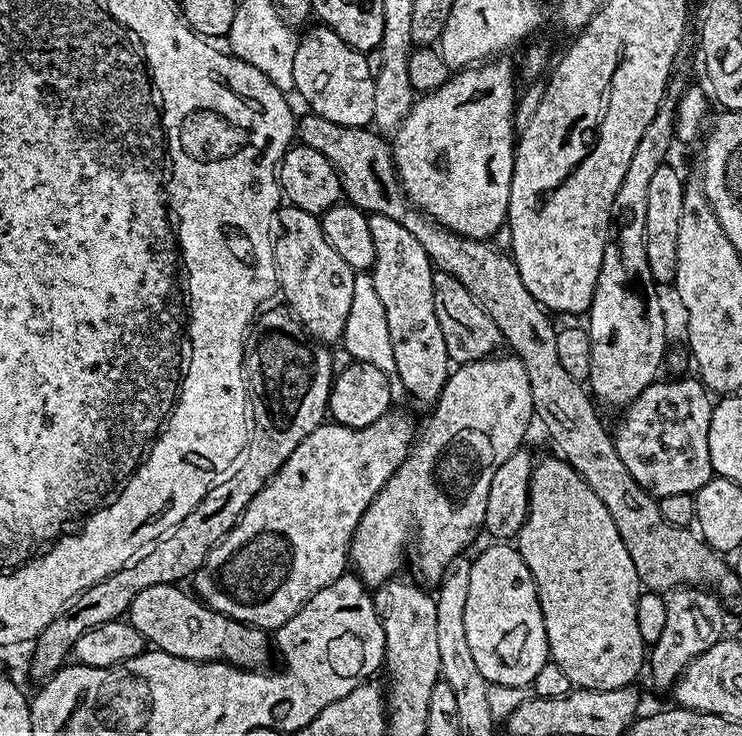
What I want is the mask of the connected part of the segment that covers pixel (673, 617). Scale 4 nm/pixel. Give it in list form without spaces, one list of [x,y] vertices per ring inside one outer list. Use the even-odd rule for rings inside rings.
[[[681,586],[667,593],[666,627],[646,656],[646,668],[649,673],[652,671],[654,687],[671,689],[694,658],[710,650],[710,646],[719,640],[725,639],[723,607],[725,605],[720,597],[706,588]]]

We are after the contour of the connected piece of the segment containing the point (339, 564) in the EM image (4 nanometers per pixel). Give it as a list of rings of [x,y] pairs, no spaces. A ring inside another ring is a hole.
[[[390,410],[385,416],[378,418],[378,422],[370,422],[370,426],[361,428],[347,428],[335,422],[325,422],[319,424],[306,438],[302,438],[302,442],[298,442],[298,450],[294,450],[294,454],[290,454],[287,462],[273,474],[270,483],[250,502],[250,506],[246,506],[242,518],[230,530],[230,534],[226,534],[224,541],[218,546],[214,546],[214,550],[210,550],[206,562],[197,570],[194,577],[195,595],[218,614],[229,616],[232,620],[249,624],[255,628],[275,630],[283,626],[290,618],[294,618],[294,614],[298,614],[298,610],[311,596],[318,594],[326,586],[330,586],[339,576],[345,575],[350,564],[352,535],[362,514],[368,509],[372,499],[382,490],[382,486],[386,486],[388,479],[396,473],[398,466],[402,466],[402,462],[408,456],[414,443],[414,432],[412,436],[412,424],[408,421],[407,414],[396,411]]]

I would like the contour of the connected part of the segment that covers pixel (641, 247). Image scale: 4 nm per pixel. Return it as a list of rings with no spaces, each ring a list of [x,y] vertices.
[[[665,102],[650,118],[650,126],[646,126],[642,138],[638,138],[638,146],[630,157],[630,167],[622,178],[622,186],[618,186],[618,194],[614,194],[614,206],[610,210],[608,221],[608,237],[602,250],[602,270],[598,270],[598,282],[594,286],[592,305],[586,313],[586,327],[590,338],[590,374],[586,384],[591,395],[601,405],[609,404],[617,410],[631,404],[646,386],[655,384],[661,375],[660,367],[666,364],[668,345],[668,320],[664,317],[664,308],[660,305],[658,285],[650,274],[650,262],[646,262],[646,202],[650,198],[650,181],[653,180],[658,166],[669,159],[668,151],[676,140],[676,110],[671,103]]]

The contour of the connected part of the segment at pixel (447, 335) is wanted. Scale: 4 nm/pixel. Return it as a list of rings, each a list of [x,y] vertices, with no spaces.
[[[439,270],[433,271],[432,277],[434,278],[434,314],[438,314],[438,326],[442,330],[442,339],[446,342],[446,354],[449,361],[459,366],[475,360],[489,359],[497,351],[495,348],[501,347],[502,344],[502,337],[494,318],[490,318],[490,314],[482,310],[480,303],[472,297],[470,290],[466,290],[466,286],[462,286],[462,282],[458,282],[458,278]]]

